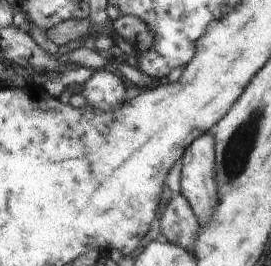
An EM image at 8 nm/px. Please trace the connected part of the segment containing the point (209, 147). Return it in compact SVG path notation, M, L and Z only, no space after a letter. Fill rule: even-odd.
M214 131L200 135L184 151L181 163L180 194L188 201L202 225L217 209Z

